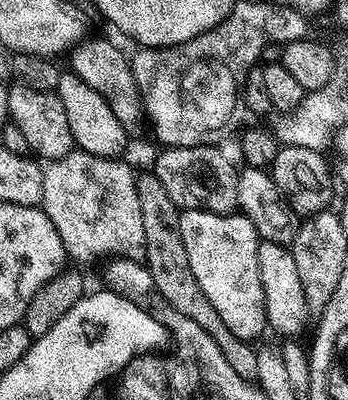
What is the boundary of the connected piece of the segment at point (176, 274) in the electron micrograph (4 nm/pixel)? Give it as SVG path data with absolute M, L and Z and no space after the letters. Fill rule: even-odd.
M140 171L135 177L135 186L137 199L141 202L141 226L145 226L145 263L149 274L153 274L153 282L157 285L157 290L165 294L165 302L171 303L176 310L181 310L181 314L193 318L193 322L197 322L197 326L201 326L201 330L205 330L205 334L209 334L213 342L221 346L221 354L225 354L229 366L233 366L237 374L241 374L252 382L257 381L256 345L250 340L237 338L237 334L233 334L233 330L225 326L224 320L217 314L217 309L210 304L209 298L205 298L205 290L201 290L201 286L197 286L197 278L193 278L193 269L189 266L188 256L185 255L185 242L181 242L181 222L179 221L181 209L173 202L173 198L169 198L165 186L161 186L161 178L157 178L154 171Z

